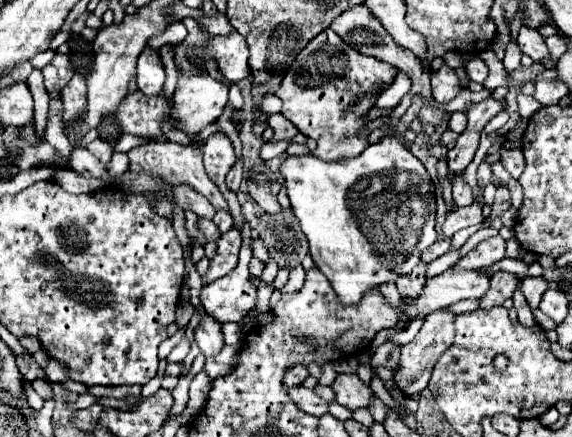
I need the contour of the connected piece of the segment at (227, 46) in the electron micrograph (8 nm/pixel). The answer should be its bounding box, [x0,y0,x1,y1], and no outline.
[212,34,250,84]

